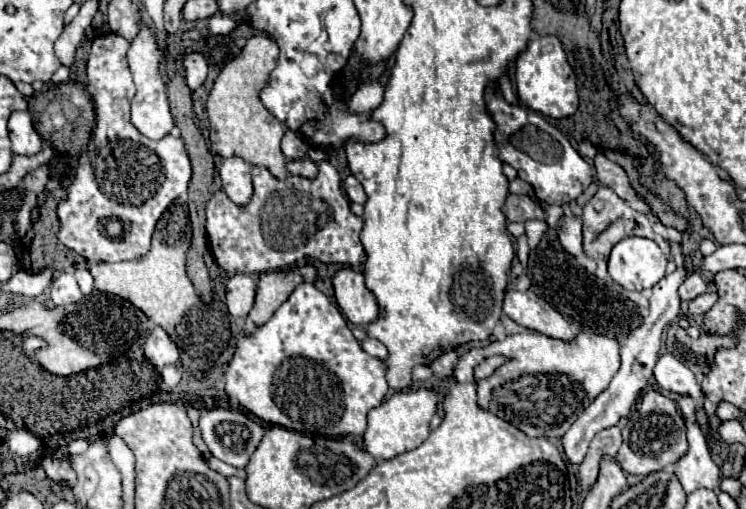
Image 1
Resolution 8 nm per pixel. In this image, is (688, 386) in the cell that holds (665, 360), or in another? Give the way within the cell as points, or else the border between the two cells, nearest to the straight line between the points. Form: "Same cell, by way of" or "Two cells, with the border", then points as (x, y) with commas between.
Same cell, by way of (686, 378)

